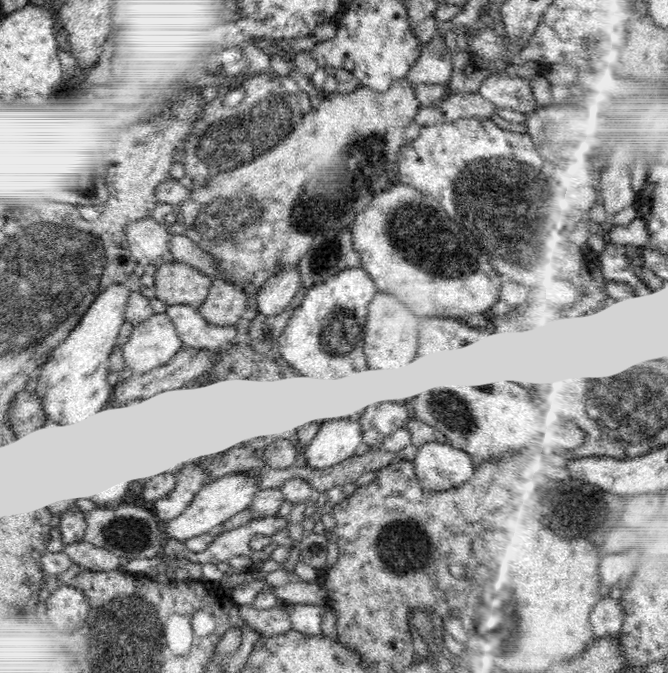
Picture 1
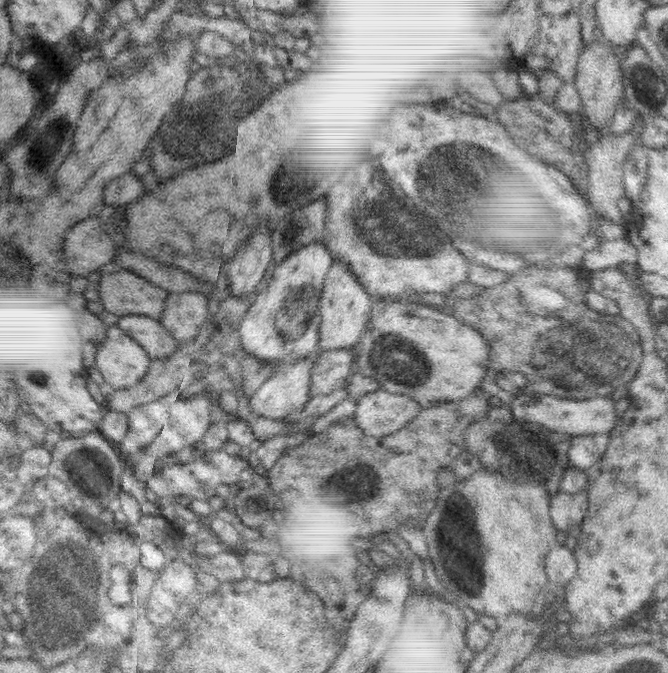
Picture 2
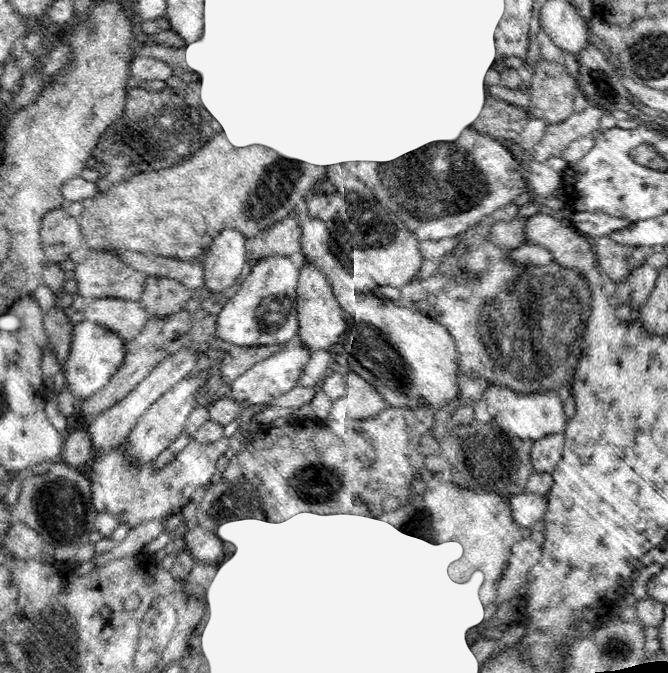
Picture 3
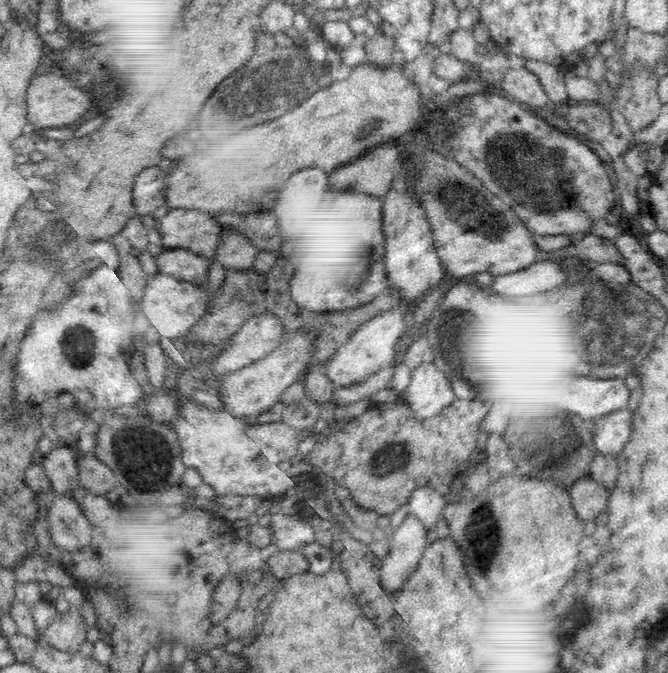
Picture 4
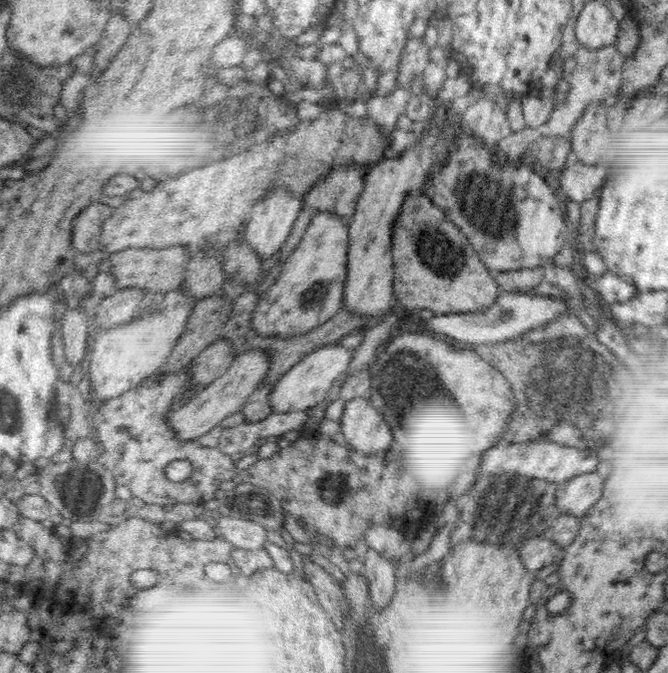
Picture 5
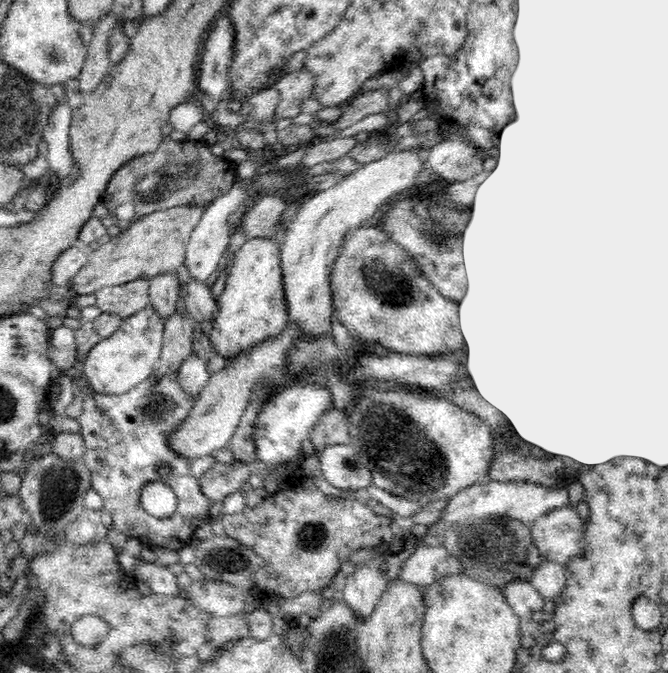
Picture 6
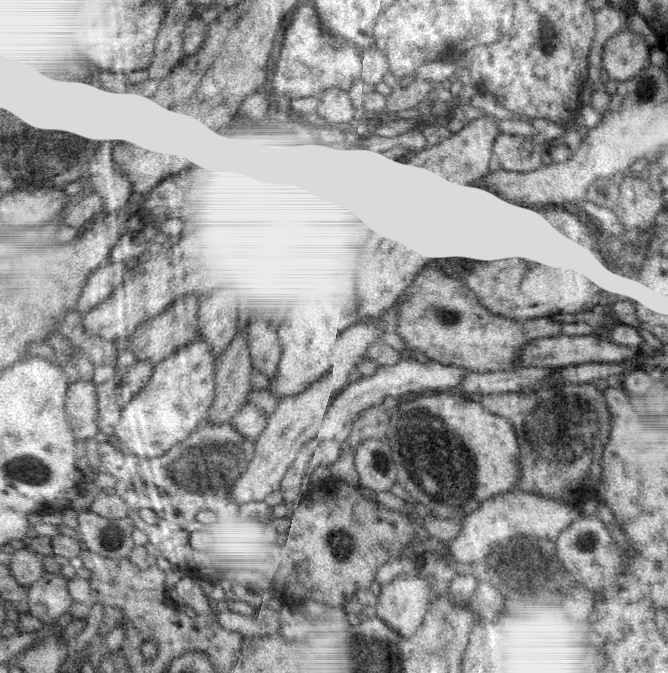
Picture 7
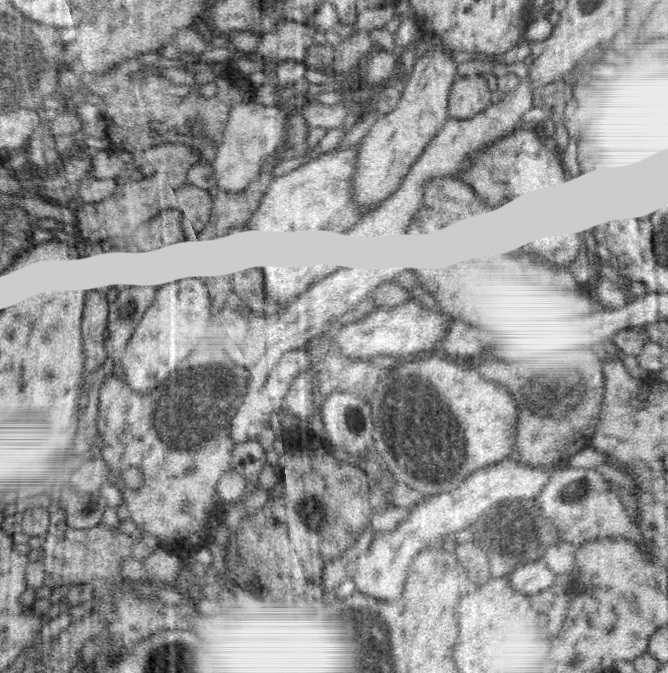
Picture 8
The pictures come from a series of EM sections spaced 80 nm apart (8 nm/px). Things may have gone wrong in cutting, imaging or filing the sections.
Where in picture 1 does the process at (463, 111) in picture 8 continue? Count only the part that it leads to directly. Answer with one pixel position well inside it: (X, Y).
(516, 94)

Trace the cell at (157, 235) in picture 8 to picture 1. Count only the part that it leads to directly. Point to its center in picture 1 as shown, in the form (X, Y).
(177, 284)

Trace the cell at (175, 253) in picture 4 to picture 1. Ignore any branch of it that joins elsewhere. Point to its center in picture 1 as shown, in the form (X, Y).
(196, 332)

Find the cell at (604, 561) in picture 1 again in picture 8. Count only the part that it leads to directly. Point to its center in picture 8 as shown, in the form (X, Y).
(532, 579)

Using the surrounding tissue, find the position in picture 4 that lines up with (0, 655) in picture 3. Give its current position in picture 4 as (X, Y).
(76, 592)

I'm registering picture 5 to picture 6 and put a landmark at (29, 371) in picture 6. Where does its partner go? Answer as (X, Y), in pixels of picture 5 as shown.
(31, 375)

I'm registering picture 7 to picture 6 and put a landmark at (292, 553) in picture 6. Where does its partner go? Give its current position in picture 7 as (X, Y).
(326, 560)

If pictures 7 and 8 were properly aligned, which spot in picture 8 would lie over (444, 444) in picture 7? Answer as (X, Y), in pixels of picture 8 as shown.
(432, 416)

